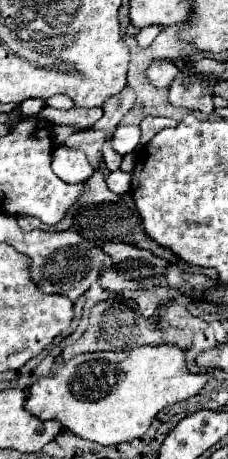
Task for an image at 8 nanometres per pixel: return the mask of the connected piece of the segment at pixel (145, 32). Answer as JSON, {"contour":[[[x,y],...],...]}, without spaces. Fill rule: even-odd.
{"contour":[[[148,26],[148,28],[142,28],[140,34],[136,36],[138,46],[140,46],[140,48],[148,48],[148,46],[154,42],[154,38],[158,36],[160,30],[162,30],[162,26]]]}

